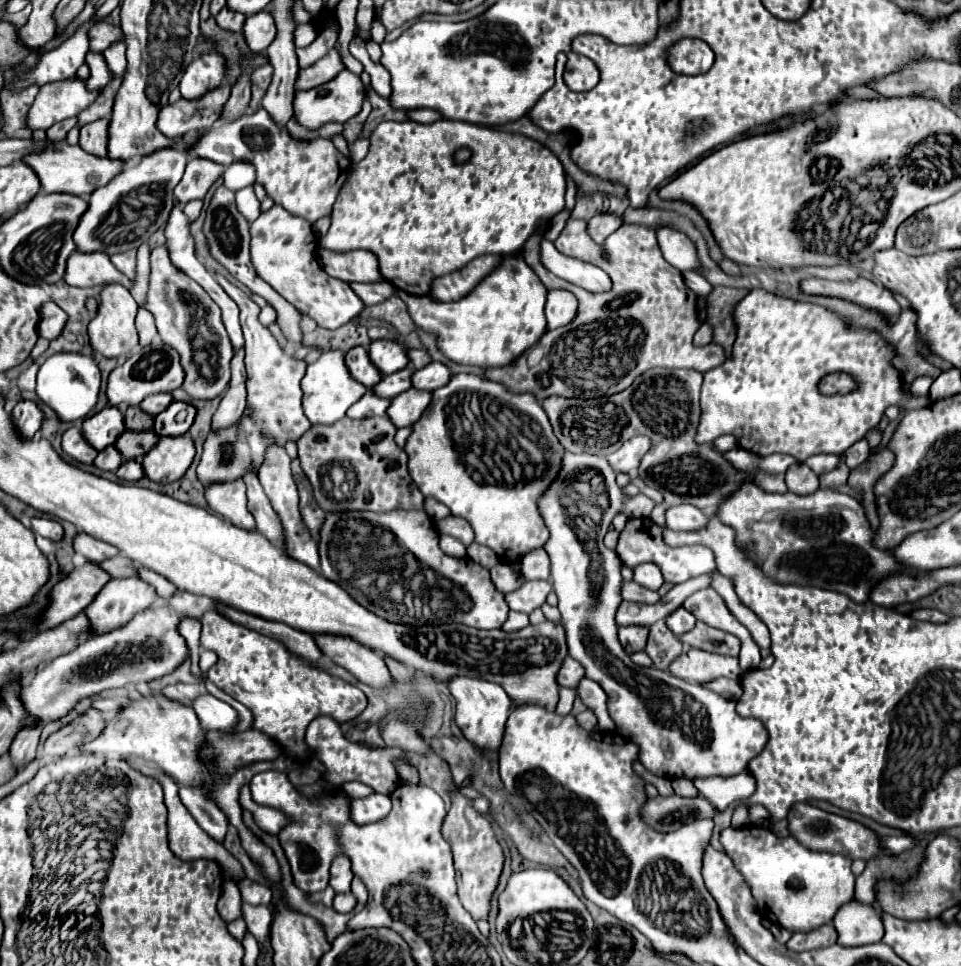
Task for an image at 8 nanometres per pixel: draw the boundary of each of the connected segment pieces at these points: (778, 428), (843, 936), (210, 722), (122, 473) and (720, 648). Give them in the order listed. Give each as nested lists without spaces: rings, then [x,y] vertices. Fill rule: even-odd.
[[[753,289],[737,303],[735,321],[737,341],[733,347],[733,357],[707,371],[703,379],[701,423],[695,437],[697,443],[711,443],[721,435],[731,433],[739,447],[755,455],[765,457],[771,453],[785,453],[805,461],[817,453],[843,453],[881,421],[883,411],[889,405],[921,409],[931,403],[929,397],[907,397],[903,393],[899,371],[891,365],[893,349],[877,333],[847,329],[837,315],[819,305],[783,299],[765,289]],[[833,371],[847,371],[853,375],[859,389],[847,395],[823,397],[817,385],[827,373]]]
[[[863,903],[843,905],[835,919],[833,927],[837,931],[837,943],[841,947],[861,947],[879,943],[883,937],[883,923],[879,923],[881,909],[863,907]]]
[[[209,693],[195,697],[193,709],[199,717],[201,727],[223,727],[223,731],[233,731],[233,727],[237,723],[235,709],[219,699],[215,699]]]
[[[127,459],[119,469],[117,469],[117,477],[123,481],[137,481],[143,477],[143,465],[137,459]]]
[[[697,621],[695,627],[687,633],[681,635],[681,643],[689,645],[689,647],[697,647],[709,653],[719,653],[719,655],[731,655],[737,657],[739,655],[739,639],[731,633],[725,633],[721,629],[709,627],[703,621]]]

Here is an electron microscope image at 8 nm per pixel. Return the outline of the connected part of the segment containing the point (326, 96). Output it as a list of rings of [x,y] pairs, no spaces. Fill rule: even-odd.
[[[345,69],[331,83],[327,83],[323,87],[315,87],[309,91],[295,91],[293,117],[299,125],[303,125],[309,131],[317,131],[325,123],[345,125],[349,119],[353,119],[361,111],[363,99],[365,99],[365,89],[363,89],[361,79],[355,73],[351,73],[349,69]]]

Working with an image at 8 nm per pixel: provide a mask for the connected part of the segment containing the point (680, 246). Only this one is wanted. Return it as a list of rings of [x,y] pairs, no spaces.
[[[657,229],[657,245],[665,261],[679,271],[697,271],[701,267],[695,243],[685,233],[677,229]]]

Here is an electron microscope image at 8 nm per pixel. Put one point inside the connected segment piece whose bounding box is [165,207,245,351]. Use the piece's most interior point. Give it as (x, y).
(179, 241)

